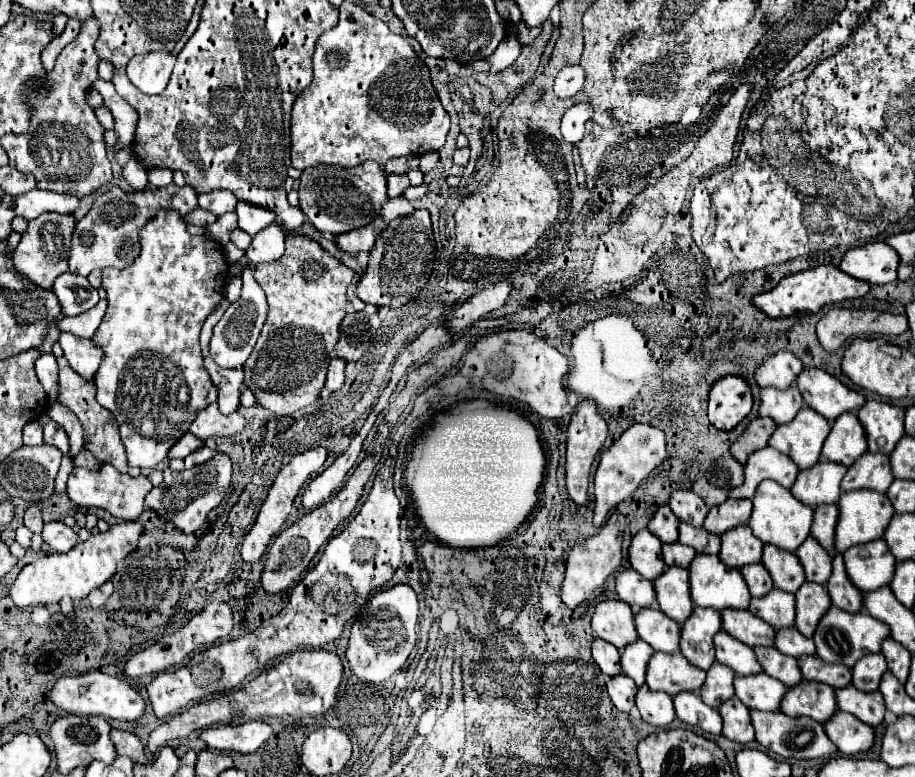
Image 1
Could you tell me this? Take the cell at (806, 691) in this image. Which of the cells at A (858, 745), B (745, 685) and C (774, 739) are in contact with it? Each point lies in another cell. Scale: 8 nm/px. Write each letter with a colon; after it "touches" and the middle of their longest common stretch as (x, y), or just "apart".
A: touches (830, 716)
B: touches (782, 698)
C: touches (801, 715)

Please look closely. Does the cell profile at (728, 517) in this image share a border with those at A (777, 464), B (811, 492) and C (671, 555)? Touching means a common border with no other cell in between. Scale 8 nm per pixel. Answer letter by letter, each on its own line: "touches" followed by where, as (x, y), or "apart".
A: touches (740, 498)
B: apart
C: apart

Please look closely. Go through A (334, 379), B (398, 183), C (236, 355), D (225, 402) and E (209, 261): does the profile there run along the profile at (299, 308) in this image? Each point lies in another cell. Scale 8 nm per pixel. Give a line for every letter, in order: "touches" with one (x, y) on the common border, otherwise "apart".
A: touches (327, 371)
B: apart
C: touches (265, 298)
D: touches (243, 377)
E: apart

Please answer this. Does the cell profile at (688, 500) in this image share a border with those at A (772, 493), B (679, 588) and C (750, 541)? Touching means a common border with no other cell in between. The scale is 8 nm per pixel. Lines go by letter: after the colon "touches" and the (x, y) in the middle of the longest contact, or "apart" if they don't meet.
A: apart
B: apart
C: apart

